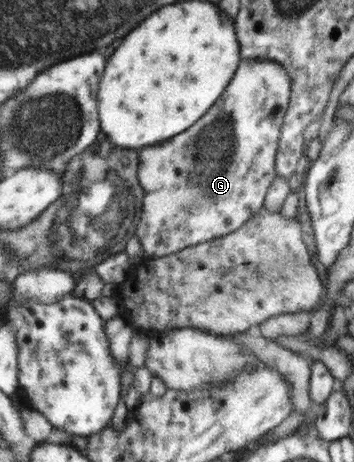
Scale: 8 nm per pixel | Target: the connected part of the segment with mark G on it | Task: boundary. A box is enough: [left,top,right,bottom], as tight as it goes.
[136,59,291,259]

